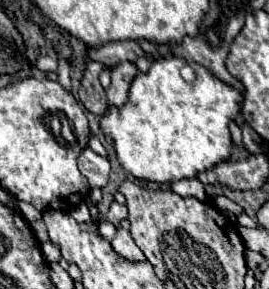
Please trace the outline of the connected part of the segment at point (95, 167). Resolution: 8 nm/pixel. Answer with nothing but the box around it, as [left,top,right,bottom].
[78,149,110,187]

